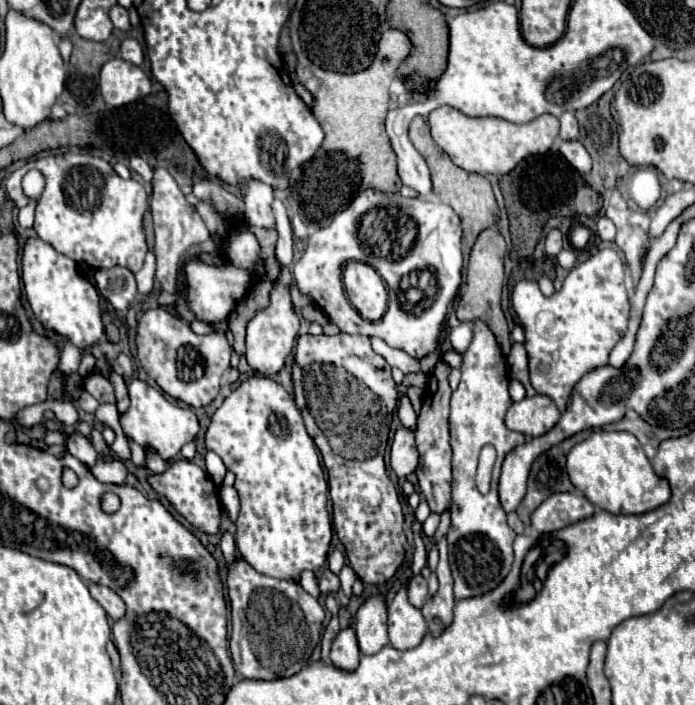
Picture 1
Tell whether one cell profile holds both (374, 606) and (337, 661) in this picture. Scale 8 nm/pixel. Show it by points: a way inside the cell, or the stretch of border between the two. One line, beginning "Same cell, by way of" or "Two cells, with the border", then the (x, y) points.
Two cells, with the border (352, 627), (355, 630), (355, 635), (357, 636), (357, 643), (359, 644), (359, 651), (362, 653), (362, 655)

